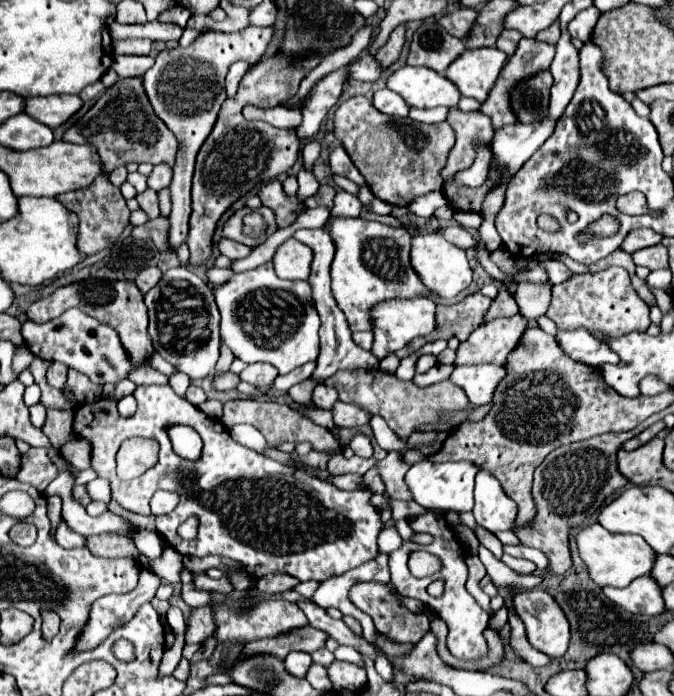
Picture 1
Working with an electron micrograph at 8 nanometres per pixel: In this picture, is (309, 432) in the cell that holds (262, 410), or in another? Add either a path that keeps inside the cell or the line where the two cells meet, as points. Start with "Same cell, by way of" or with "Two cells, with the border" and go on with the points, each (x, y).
Same cell, by way of (285, 425)

